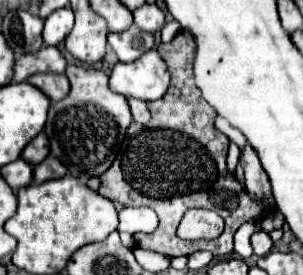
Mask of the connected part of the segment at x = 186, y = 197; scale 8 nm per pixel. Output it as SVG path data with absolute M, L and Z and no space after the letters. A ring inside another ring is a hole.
M188 30L178 32L172 42L160 44L158 52L168 64L172 78L170 88L160 100L148 102L152 120L146 126L136 122L130 124L116 162L106 170L106 174L100 176L102 186L98 194L122 206L148 206L156 210L160 224L152 234L134 236L138 248L152 250L170 258L190 256L198 250L208 250L214 254L214 258L224 258L232 254L234 232L244 222L262 220L266 204L252 200L236 176L226 168L226 152L230 140L216 130L216 110L204 102L200 88L194 84L192 66L196 56L196 42L192 34ZM190 208L206 208L218 212L226 222L224 232L216 240L180 240L176 236L176 224L180 224L180 218Z

